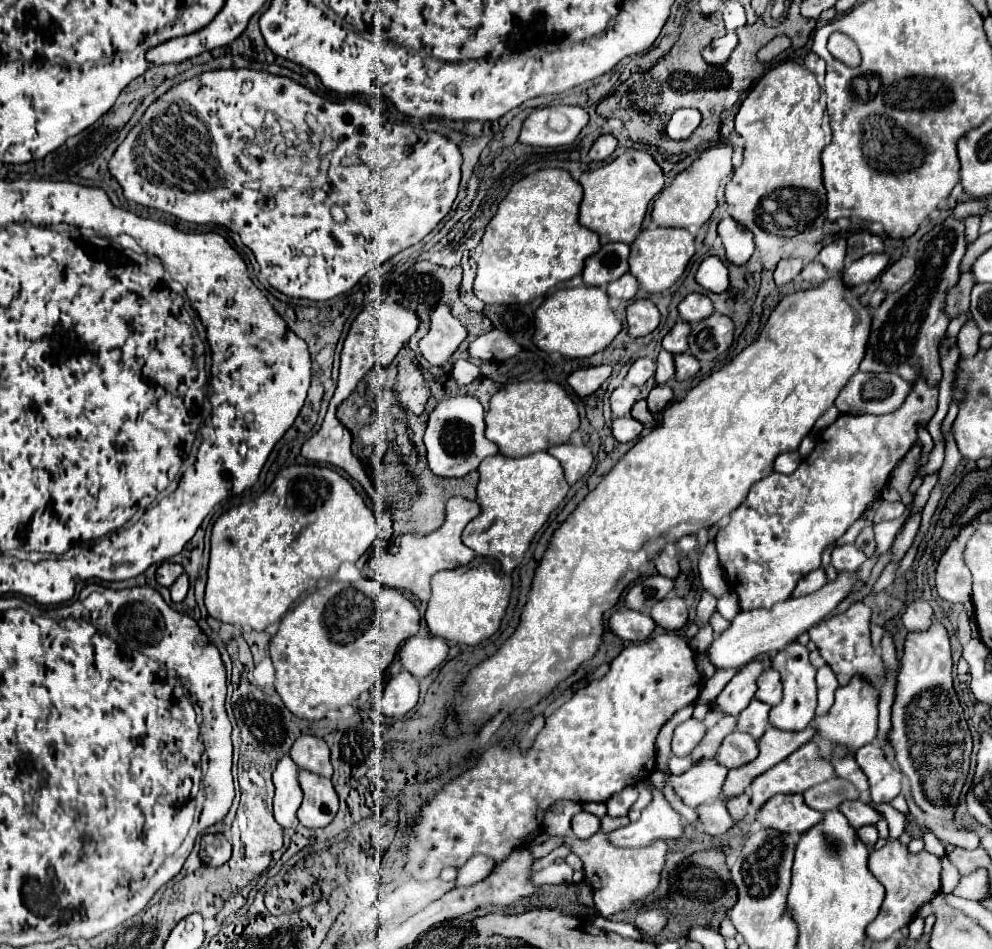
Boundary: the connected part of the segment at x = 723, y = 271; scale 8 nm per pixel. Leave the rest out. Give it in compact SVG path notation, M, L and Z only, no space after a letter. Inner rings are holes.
M709 256L701 262L699 270L697 270L697 276L695 280L701 284L701 286L709 286L705 290L711 290L715 288L715 292L725 292L727 286L729 286L729 278L727 278L727 266L717 258L717 256Z

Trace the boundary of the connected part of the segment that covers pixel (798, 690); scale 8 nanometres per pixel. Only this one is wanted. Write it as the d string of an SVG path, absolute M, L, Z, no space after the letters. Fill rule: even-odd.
M791 642L789 646L785 646L781 652L775 654L775 658L771 658L773 668L781 674L781 682L783 682L783 702L775 708L771 708L771 726L779 728L779 730L791 730L791 732L799 732L803 728L807 728L807 724L815 718L815 708L817 708L817 684L815 684L815 666L809 660L809 650L807 646L799 644L799 642Z

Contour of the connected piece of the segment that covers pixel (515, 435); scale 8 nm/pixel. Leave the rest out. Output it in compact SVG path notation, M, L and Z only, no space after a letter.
M525 380L507 384L491 398L485 422L487 438L499 446L499 452L503 456L521 458L569 442L569 436L579 428L579 414L569 394L557 382Z

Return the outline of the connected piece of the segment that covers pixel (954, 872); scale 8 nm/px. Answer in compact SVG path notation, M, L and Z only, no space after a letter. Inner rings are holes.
M947 855L940 858L941 861L941 890L944 893L951 893L957 886L960 874L956 867L949 861Z

